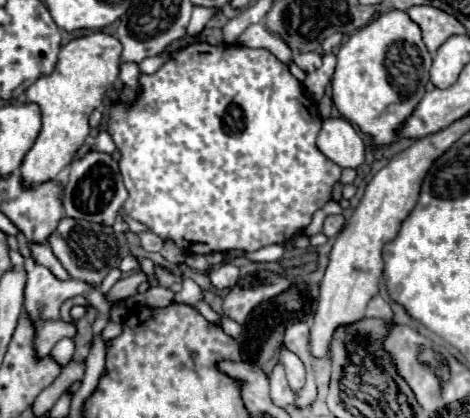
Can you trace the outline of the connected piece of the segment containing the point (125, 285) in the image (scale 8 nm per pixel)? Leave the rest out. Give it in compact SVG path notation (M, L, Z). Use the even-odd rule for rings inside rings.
M136 272L136 274L128 276L128 278L122 278L122 280L118 280L118 282L112 286L112 290L108 292L108 298L114 300L114 298L134 296L134 294L138 292L138 284L144 282L144 280L146 280L146 274L144 274L144 272Z

